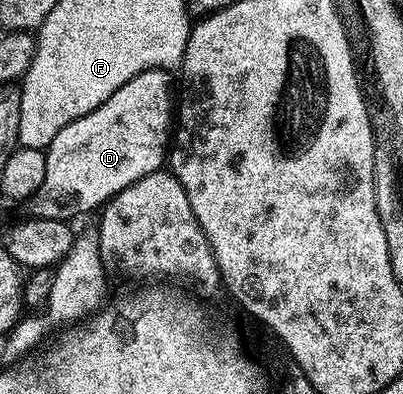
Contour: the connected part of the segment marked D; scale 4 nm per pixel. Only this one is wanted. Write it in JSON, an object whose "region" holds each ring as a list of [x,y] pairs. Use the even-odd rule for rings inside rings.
{"region":[[[163,68],[143,71],[116,90],[98,109],[60,129],[45,150],[46,177],[27,202],[27,212],[33,218],[70,221],[76,215],[101,208],[122,189],[161,170],[168,155],[174,125],[171,75]]]}

